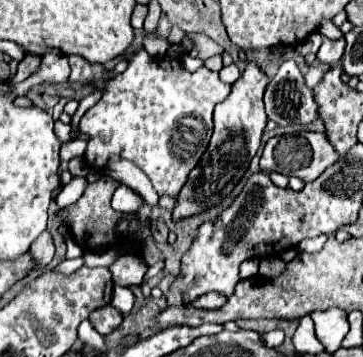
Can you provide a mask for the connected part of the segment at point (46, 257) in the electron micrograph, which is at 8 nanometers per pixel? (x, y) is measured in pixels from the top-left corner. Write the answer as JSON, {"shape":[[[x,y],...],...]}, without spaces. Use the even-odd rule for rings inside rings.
{"shape":[[[44,231],[34,241],[34,245],[30,247],[30,255],[38,263],[38,267],[46,267],[52,261],[52,257],[54,257],[54,241],[52,241],[52,235],[48,231]]]}

